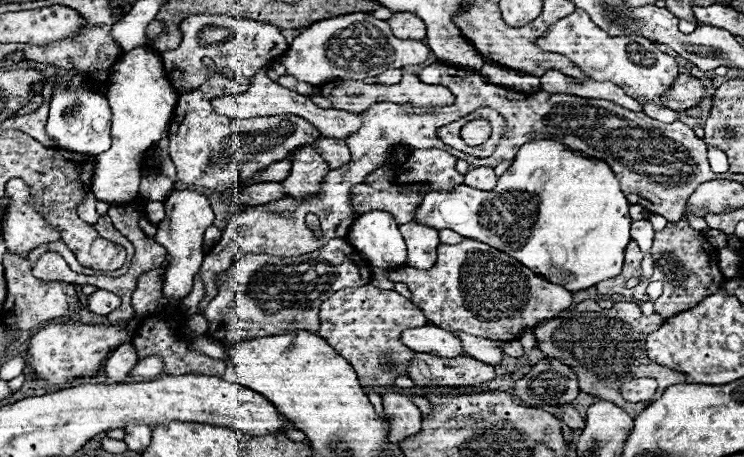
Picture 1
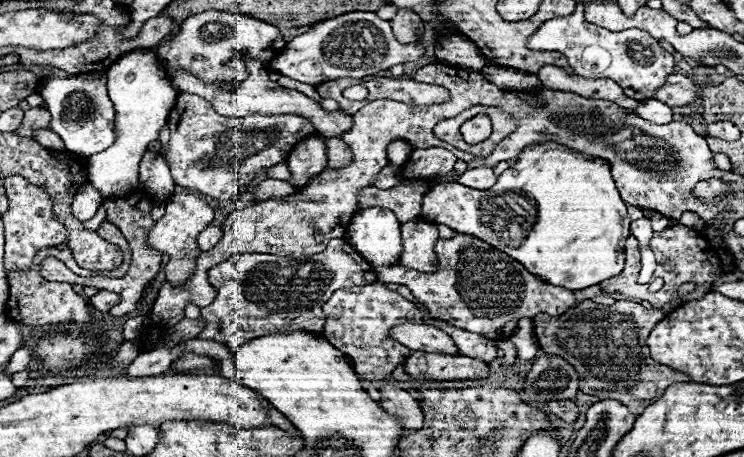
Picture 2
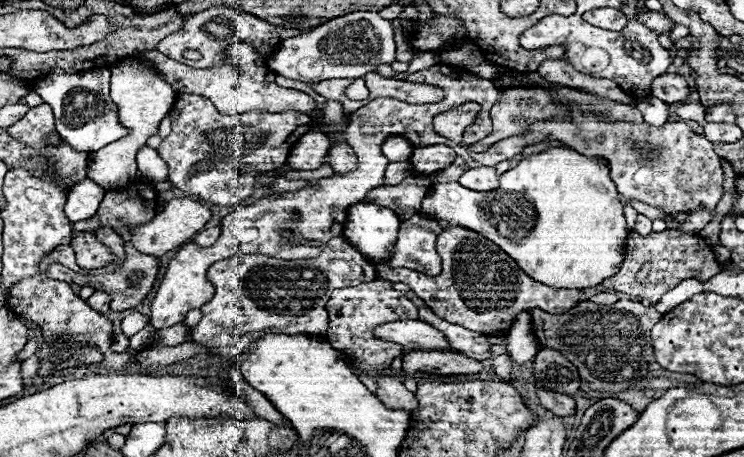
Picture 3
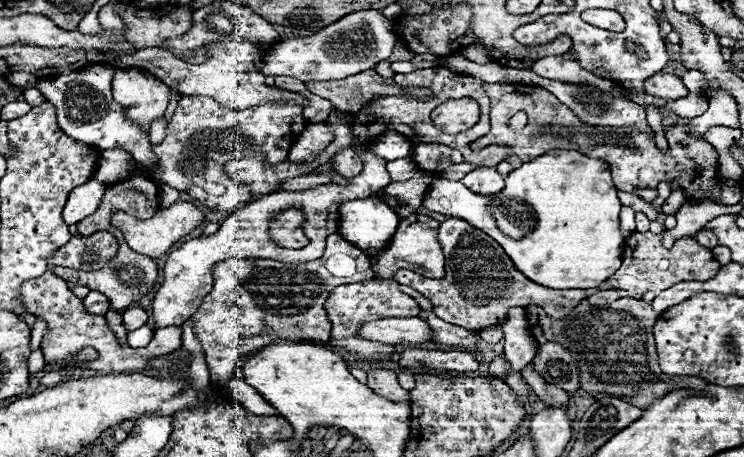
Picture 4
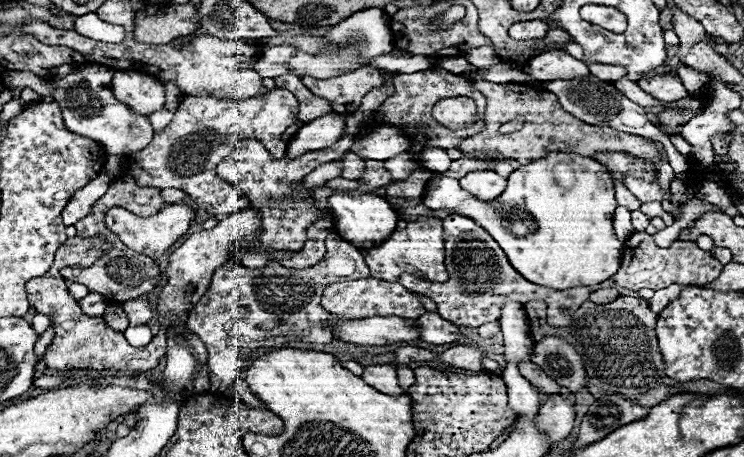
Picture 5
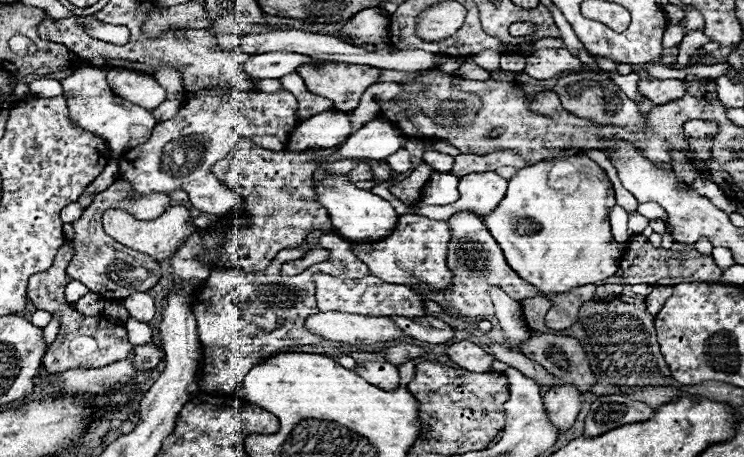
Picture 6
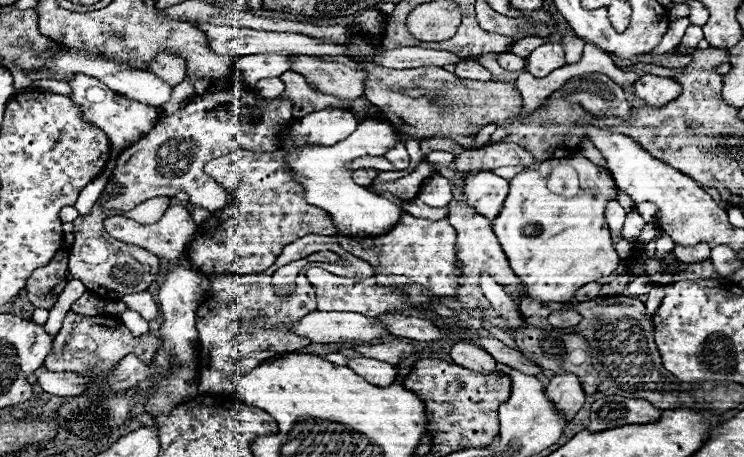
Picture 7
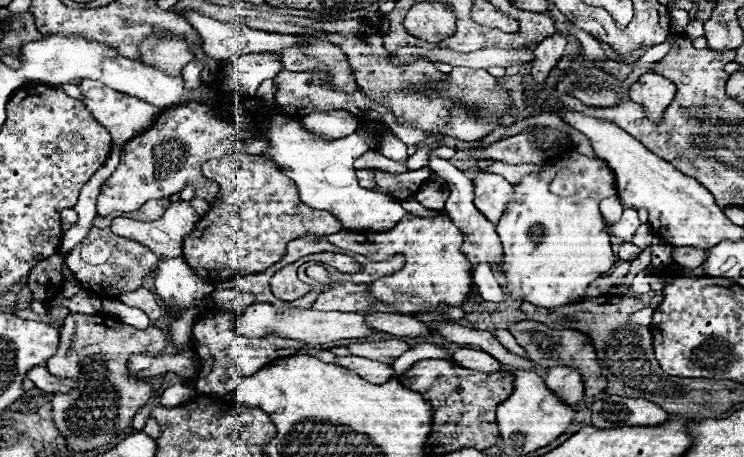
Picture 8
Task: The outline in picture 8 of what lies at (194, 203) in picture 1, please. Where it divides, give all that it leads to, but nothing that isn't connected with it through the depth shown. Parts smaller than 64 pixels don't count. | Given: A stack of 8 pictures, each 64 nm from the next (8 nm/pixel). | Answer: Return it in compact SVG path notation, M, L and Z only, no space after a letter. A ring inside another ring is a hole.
M174 200L166 212L152 222L138 222L138 220L130 220L130 218L114 218L112 222L112 230L114 234L122 236L122 238L130 238L134 242L144 244L146 248L154 250L156 254L164 256L164 258L176 258L182 256L182 240L188 234L188 230L192 230L198 222L198 214L194 212L194 208L190 206L188 200Z

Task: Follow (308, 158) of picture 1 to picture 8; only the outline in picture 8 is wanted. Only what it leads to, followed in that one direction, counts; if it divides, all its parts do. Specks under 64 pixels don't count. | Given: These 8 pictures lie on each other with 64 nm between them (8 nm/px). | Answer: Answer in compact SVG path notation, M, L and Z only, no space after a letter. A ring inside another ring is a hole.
M346 110L312 112L302 118L302 126L312 130L314 134L336 140L336 138L344 138L344 136L352 134L358 128L358 118L354 118Z

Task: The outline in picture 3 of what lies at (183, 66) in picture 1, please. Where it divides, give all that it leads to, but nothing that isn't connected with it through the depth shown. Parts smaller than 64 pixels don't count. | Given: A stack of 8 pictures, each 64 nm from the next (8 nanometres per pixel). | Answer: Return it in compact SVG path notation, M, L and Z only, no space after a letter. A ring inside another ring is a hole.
M212 6L208 10L202 10L202 12L196 12L192 14L184 28L176 34L170 34L168 38L164 38L156 50L160 50L162 54L168 54L172 60L178 60L178 62L184 62L192 68L210 68L218 62L222 62L226 58L226 48L228 44L234 44L238 40L244 40L248 44L252 44L254 48L258 48L258 52L262 52L264 56L270 56L276 46L280 44L280 34L276 32L276 26L240 10L240 8L230 8L230 6ZM270 48L270 50L268 50ZM186 50L198 50L200 52L200 60L192 62L192 60L186 60L182 54Z

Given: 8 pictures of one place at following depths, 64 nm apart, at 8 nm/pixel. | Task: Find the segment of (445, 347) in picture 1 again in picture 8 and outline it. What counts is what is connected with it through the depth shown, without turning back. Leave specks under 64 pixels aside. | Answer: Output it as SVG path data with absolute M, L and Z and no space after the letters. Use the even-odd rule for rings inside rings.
M254 302L242 310L238 316L236 330L246 338L264 338L264 336L280 336L280 338L292 338L306 344L326 344L342 338L362 338L370 336L372 330L364 324L364 316L358 312L318 312L312 308L290 308L280 310L268 302Z

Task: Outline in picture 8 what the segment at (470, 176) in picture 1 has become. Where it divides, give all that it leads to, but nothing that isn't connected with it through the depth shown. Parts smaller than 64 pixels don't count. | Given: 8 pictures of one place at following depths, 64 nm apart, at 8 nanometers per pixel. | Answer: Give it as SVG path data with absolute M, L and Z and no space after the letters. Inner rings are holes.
M480 172L474 178L474 204L494 224L504 214L508 202L512 200L512 194L514 186L498 174Z

